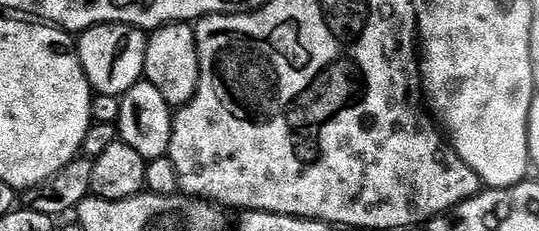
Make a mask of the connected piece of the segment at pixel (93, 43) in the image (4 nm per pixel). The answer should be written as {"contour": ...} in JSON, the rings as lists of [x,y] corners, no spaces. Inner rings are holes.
{"contour":[[[95,24],[93,28],[79,33],[76,53],[80,55],[82,70],[93,93],[121,97],[135,84],[141,83],[144,80],[147,45],[145,29],[129,24]]]}

